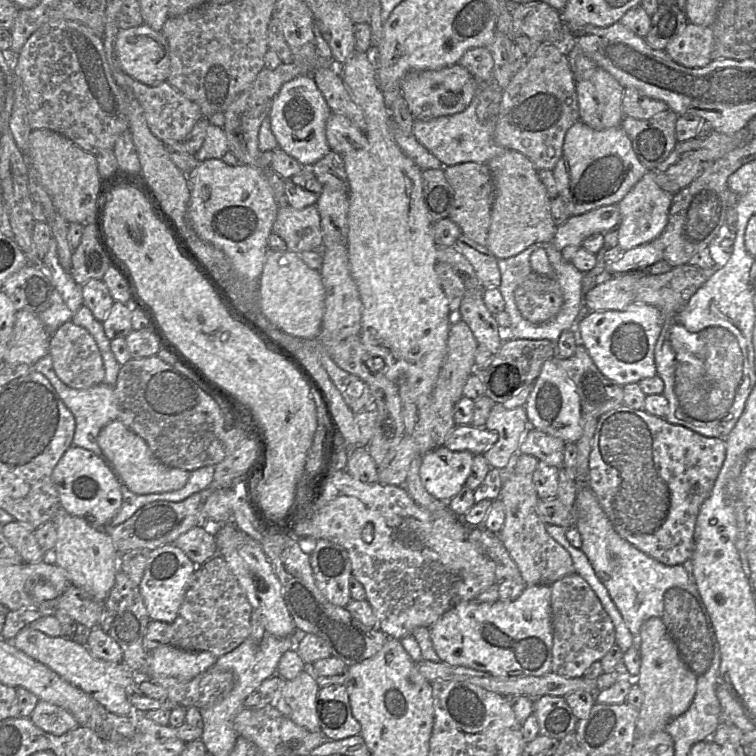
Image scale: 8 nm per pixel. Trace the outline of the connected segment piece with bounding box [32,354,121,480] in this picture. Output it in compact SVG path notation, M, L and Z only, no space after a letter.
M48 354L39 359L33 366L33 370L43 374L54 387L58 393L60 399L65 406L70 410L75 419L75 432L72 440L73 446L78 446L89 451L96 451L97 456L109 467L112 473L117 478L121 478L115 468L112 466L107 457L102 453L100 449L97 437L103 427L110 422L118 419L118 406L116 404L116 398L114 394L114 386L110 386L104 382L91 386L86 389L74 389L65 385L55 374L53 369L51 356Z

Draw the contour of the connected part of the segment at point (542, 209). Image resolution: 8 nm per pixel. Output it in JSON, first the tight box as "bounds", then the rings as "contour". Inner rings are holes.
{"bounds":[486,150,557,259],"contour":[[[506,150],[487,166],[494,184],[494,202],[486,248],[497,259],[515,256],[537,242],[552,242],[557,226],[550,209],[551,198],[533,163],[522,153]]]}

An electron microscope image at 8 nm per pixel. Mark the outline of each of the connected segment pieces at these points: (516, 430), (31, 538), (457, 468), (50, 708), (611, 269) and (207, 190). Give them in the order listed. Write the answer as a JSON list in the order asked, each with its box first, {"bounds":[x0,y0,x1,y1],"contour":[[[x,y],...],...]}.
[{"bounds":[483,403,529,469],"contour":[[[495,403],[487,418],[485,428],[496,431],[498,433],[498,439],[496,443],[483,454],[483,456],[491,468],[502,469],[506,467],[510,460],[513,462],[515,455],[519,452],[521,440],[529,429],[525,407],[506,409],[502,406],[502,403]]]},{"bounds":[3,522,46,563],"contour":[[[10,522],[3,526],[3,534],[20,554],[23,563],[36,563],[46,559],[46,552],[39,545],[35,530],[29,524]]]},{"bounds":[419,446,473,501],"contour":[[[444,446],[423,455],[419,475],[426,491],[439,500],[450,501],[465,486],[473,457],[468,451],[451,451]]]},{"bounds":[29,700,79,736],"contour":[[[39,700],[29,716],[39,729],[61,736],[79,726],[73,715],[60,706]]]},{"bounds":[606,239,664,273],"contour":[[[658,239],[641,244],[624,251],[617,261],[607,263],[606,271],[608,273],[627,273],[641,270],[660,261],[663,258],[663,250],[664,245]]]},{"bounds":[186,159,278,289],"contour":[[[207,159],[186,176],[190,191],[187,217],[192,228],[201,239],[225,253],[242,281],[258,289],[267,239],[278,210],[265,171],[247,164],[230,166],[221,159]]]}]

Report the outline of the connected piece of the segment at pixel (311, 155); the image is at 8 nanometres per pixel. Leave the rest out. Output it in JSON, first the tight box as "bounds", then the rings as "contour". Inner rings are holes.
{"bounds":[268,74,331,167],"contour":[[[310,74],[298,75],[284,83],[274,97],[268,117],[278,147],[300,162],[311,167],[331,151],[325,127],[331,109]]]}

